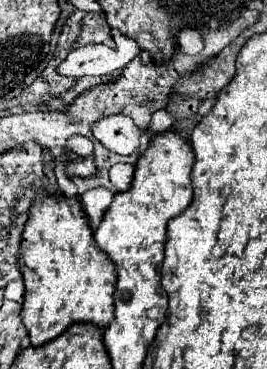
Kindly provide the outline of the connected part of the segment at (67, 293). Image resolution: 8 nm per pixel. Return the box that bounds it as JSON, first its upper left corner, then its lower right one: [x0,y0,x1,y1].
[19,191,117,347]

